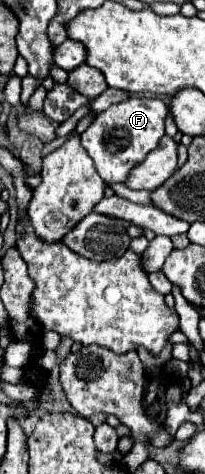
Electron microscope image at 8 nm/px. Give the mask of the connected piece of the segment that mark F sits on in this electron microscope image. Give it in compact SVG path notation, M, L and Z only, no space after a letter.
M128 98L126 102L112 104L94 118L90 128L82 134L82 142L106 184L126 182L130 170L158 146L164 136L166 114L168 106L160 98Z

